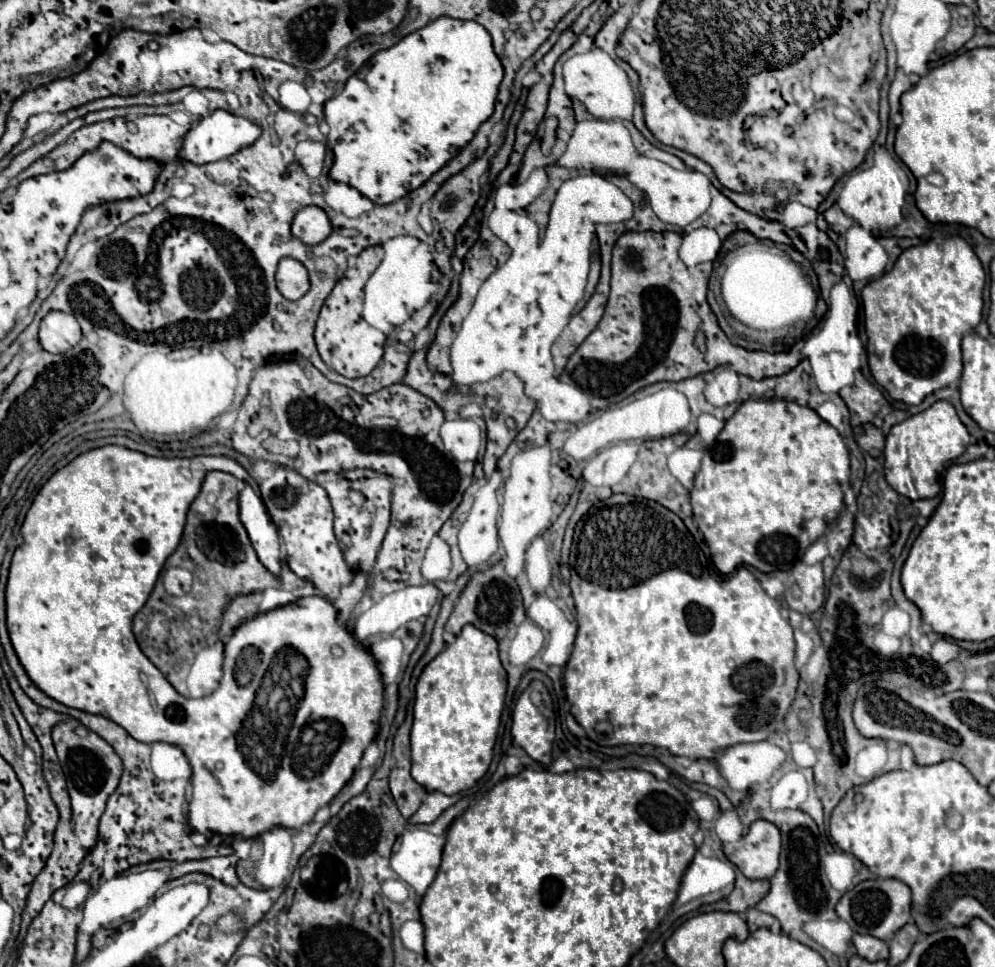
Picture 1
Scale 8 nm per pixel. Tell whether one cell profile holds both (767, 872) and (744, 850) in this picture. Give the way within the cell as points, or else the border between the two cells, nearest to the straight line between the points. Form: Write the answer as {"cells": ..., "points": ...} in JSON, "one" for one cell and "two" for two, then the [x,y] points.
{"cells":"one","points":[[755,862]]}

